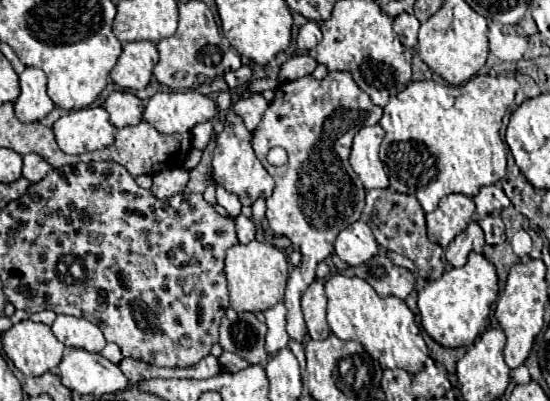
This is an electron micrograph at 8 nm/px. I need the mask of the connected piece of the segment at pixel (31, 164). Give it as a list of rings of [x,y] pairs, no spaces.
[[[35,153],[23,155],[23,177],[25,177],[27,181],[39,183],[39,181],[47,175],[49,169],[51,169],[51,165],[49,165],[43,157],[39,157],[39,155],[35,155]]]

